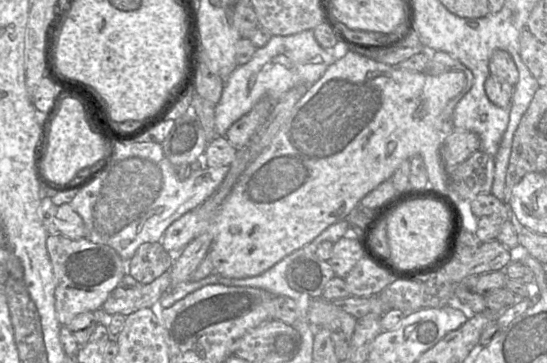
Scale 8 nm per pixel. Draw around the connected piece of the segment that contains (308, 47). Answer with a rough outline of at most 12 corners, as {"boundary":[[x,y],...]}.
{"boundary":[[313,30],[272,35],[215,105],[216,136],[335,61]]}

